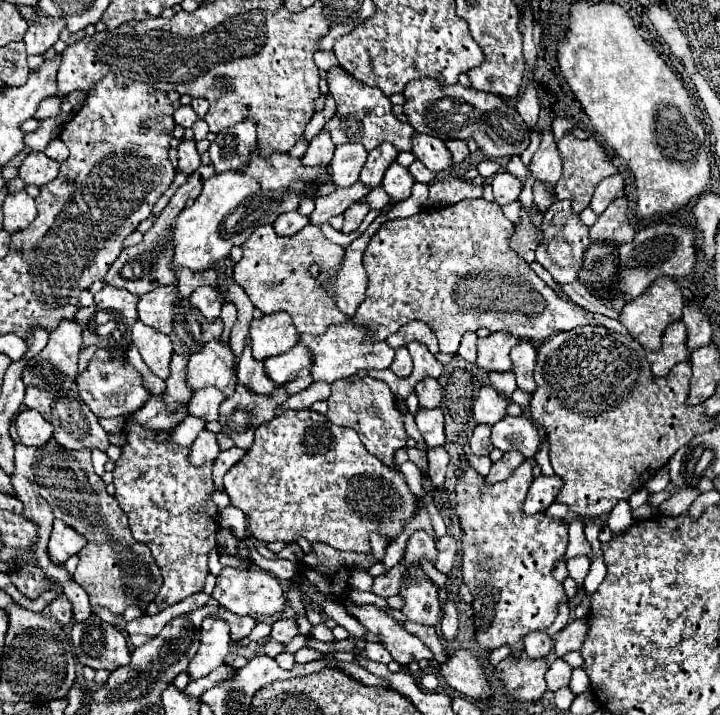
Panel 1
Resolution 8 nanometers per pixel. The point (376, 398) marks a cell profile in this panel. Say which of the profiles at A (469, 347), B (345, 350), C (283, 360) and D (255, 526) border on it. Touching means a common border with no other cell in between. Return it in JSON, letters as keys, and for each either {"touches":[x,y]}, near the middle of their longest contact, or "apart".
{"A":"apart","B":{"touches":[342,378]},"C":"apart","D":{"touches":[359,440]}}

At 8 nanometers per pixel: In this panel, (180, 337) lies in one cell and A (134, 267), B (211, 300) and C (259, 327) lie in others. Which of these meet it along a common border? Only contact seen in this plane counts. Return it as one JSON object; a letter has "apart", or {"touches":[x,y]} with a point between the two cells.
{"A":{"touches":[158,287]},"B":{"touches":[200,312]},"C":"apart"}

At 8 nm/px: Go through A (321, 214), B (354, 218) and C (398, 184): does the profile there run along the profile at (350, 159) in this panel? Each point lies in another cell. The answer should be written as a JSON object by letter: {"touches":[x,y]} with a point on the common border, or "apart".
{"A":{"touches":[348,186]},"B":"apart","C":"apart"}

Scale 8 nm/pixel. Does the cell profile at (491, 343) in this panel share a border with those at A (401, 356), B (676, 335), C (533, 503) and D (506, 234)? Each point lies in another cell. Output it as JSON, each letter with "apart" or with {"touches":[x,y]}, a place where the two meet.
{"A":"apart","B":"apart","C":"apart","D":{"touches":[507,333]}}

